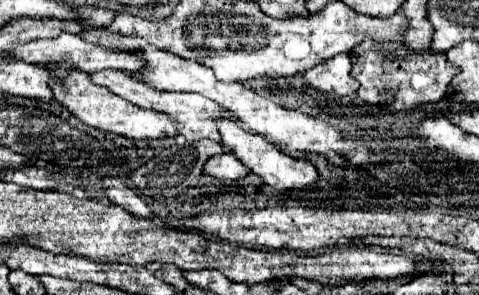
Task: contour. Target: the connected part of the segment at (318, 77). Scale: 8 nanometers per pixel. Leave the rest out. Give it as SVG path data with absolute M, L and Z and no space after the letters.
M340 53L304 73L304 79L320 91L336 95L352 95L358 89L358 81L350 75L352 63L348 53Z

